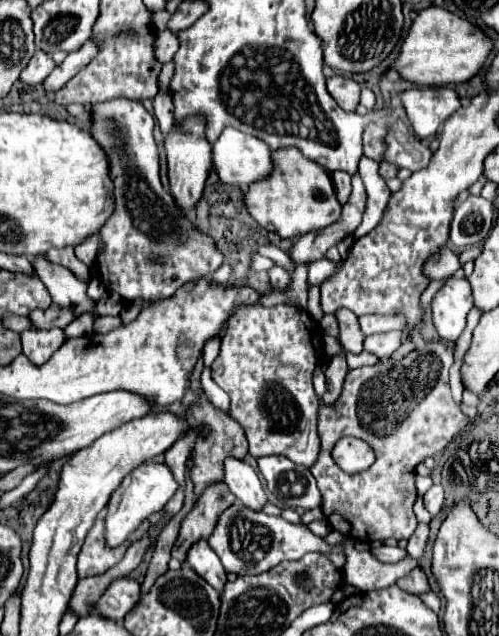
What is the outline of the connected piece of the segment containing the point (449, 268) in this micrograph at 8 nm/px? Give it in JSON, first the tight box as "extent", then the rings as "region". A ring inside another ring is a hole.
{"extent":[426,248,462,280],"region":[[[444,248],[442,250],[442,254],[440,256],[436,256],[428,266],[426,266],[426,274],[428,276],[432,276],[432,280],[440,280],[440,278],[450,278],[454,272],[458,272],[462,268],[462,264],[460,264],[460,260],[458,260],[458,256],[452,252],[452,250],[448,250],[448,248]]]}

